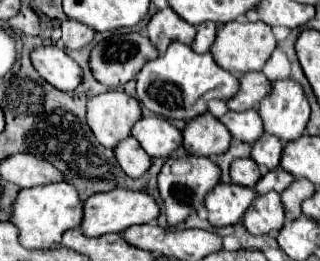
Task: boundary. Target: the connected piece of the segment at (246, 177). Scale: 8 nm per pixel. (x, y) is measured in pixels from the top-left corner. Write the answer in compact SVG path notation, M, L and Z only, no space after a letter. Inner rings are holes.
M236 159L230 167L230 177L236 185L254 189L256 183L260 181L262 173L260 173L260 167L252 159Z

